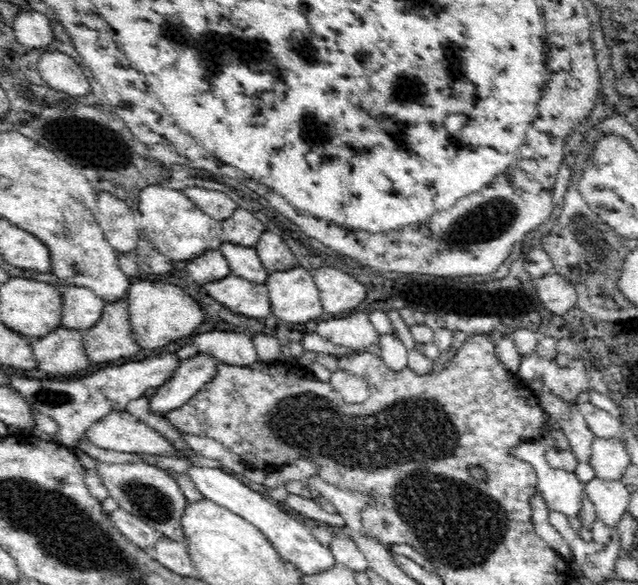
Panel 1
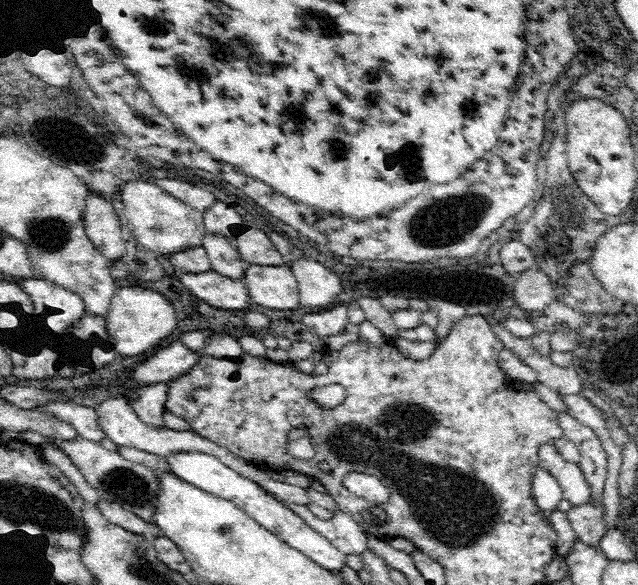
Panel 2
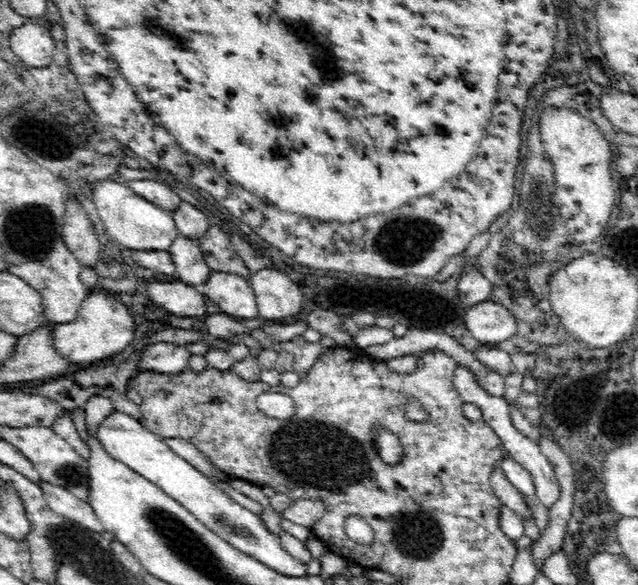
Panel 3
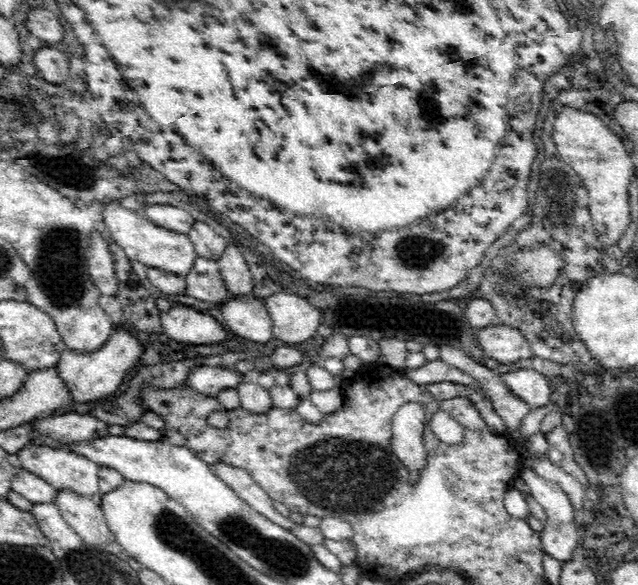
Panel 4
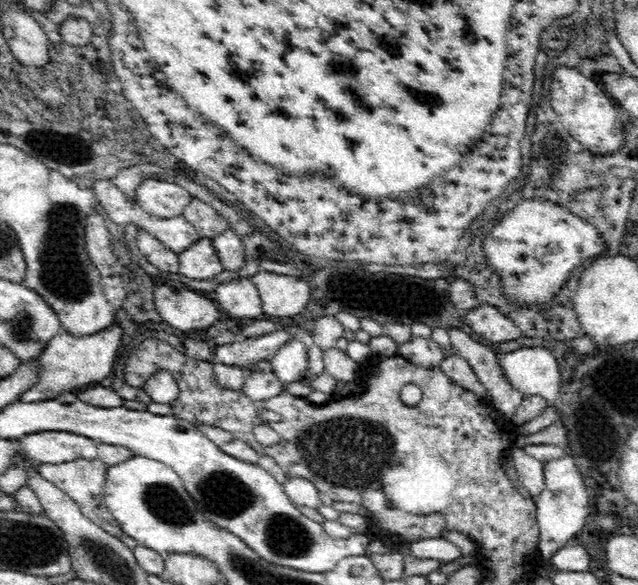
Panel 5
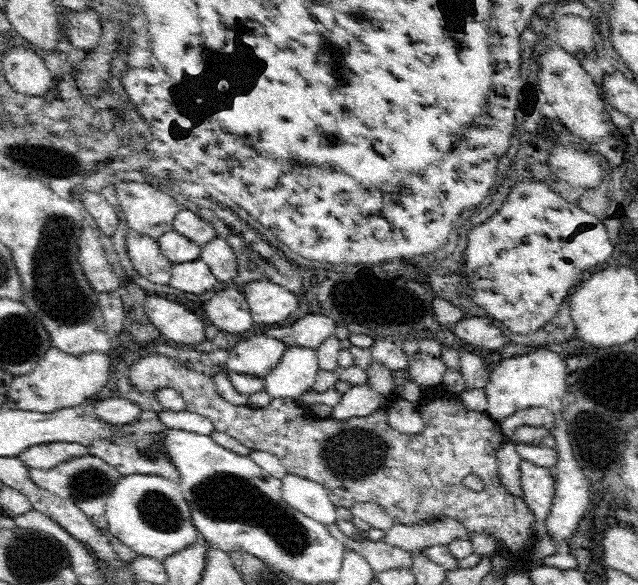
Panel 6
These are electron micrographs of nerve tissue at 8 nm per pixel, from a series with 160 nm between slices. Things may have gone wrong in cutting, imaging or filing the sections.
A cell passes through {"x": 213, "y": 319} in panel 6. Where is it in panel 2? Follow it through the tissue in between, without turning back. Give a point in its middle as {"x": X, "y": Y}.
{"x": 276, "y": 287}

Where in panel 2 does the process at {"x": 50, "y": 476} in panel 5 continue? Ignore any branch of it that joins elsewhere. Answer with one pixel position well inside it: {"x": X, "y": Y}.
{"x": 114, "y": 512}

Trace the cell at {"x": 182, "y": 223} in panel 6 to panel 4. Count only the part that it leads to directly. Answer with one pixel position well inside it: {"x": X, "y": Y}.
{"x": 209, "y": 244}

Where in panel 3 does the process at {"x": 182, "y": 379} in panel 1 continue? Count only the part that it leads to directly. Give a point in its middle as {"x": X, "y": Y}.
{"x": 125, "y": 439}

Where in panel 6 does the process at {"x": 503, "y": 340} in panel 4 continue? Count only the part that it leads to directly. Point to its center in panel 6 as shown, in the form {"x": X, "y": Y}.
{"x": 477, "y": 333}

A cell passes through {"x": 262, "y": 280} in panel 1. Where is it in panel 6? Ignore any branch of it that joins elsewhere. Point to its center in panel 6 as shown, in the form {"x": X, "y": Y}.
{"x": 196, "y": 277}

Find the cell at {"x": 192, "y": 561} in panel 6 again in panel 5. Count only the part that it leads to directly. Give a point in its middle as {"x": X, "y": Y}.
{"x": 192, "y": 575}

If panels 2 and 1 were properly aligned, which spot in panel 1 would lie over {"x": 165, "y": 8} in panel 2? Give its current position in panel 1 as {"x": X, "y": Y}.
{"x": 185, "y": 13}

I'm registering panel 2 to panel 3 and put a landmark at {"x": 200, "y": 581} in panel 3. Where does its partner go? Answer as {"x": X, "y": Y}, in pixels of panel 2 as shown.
{"x": 251, "y": 576}

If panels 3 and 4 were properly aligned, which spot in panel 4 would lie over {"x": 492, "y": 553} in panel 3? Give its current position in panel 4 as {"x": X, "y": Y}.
{"x": 521, "y": 569}

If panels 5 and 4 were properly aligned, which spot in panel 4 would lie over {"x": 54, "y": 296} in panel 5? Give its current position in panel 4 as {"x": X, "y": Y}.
{"x": 54, "y": 321}

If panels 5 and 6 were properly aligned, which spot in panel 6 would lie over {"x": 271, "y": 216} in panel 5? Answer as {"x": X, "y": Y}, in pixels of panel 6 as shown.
{"x": 267, "y": 223}

